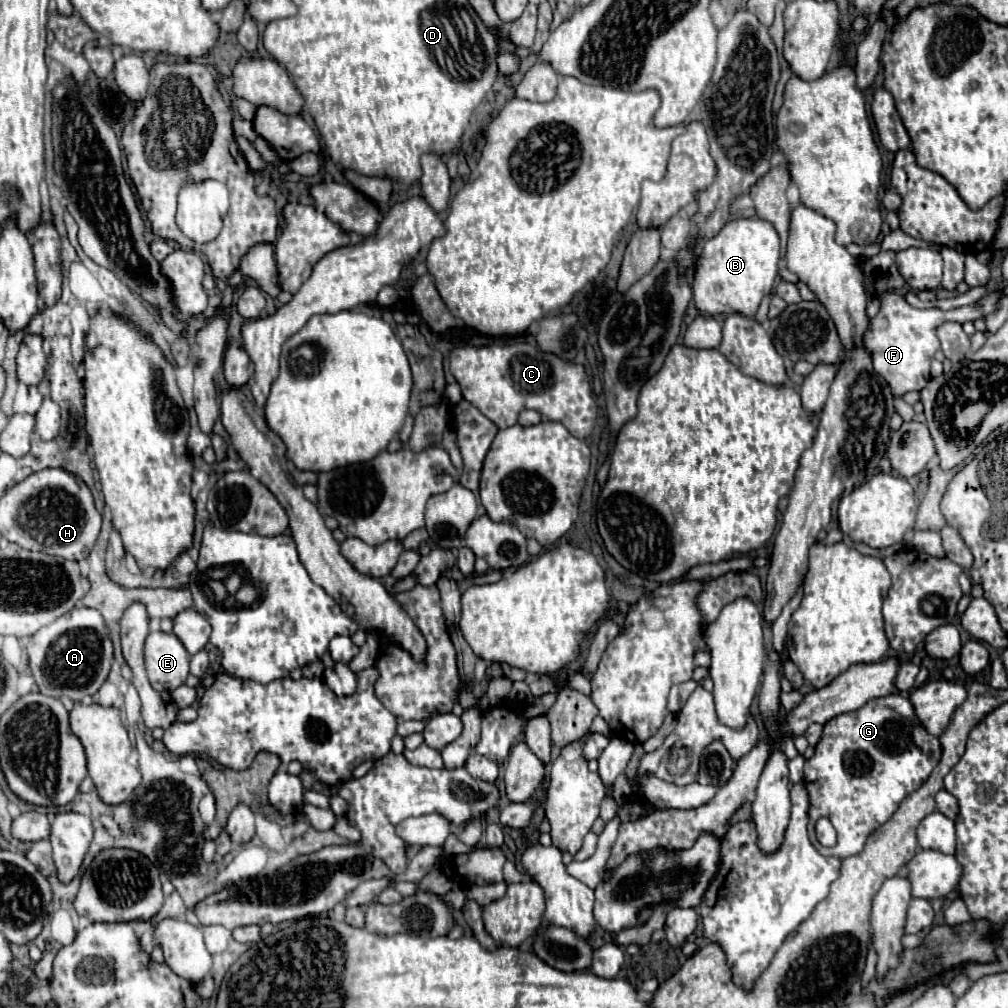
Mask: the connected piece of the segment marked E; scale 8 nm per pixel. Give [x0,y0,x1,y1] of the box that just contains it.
[145,633,189,691]

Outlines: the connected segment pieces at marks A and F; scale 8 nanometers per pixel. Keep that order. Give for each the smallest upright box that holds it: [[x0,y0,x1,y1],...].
[[27,607,113,703],[863,291,1001,397]]

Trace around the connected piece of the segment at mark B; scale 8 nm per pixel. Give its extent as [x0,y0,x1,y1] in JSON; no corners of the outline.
[693,217,779,317]

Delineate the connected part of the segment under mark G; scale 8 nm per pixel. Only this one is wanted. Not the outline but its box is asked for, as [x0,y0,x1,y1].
[803,693,941,857]

